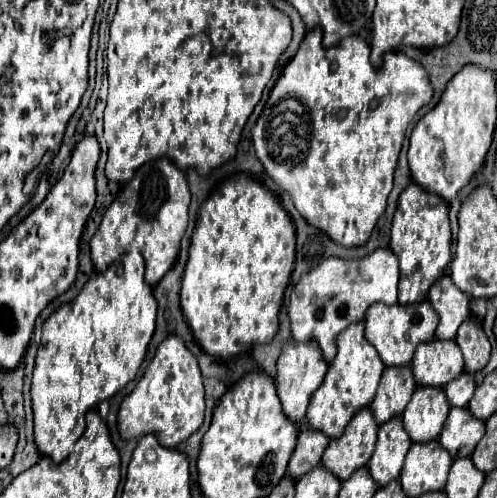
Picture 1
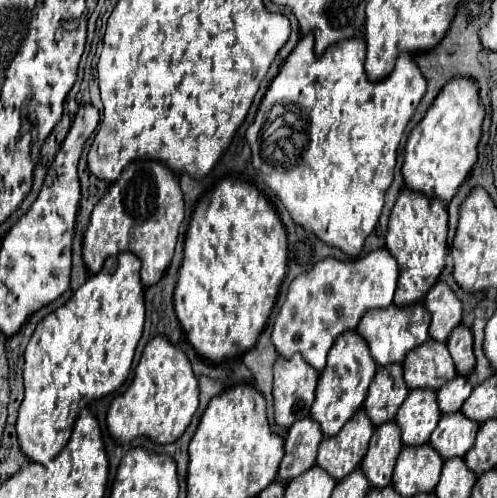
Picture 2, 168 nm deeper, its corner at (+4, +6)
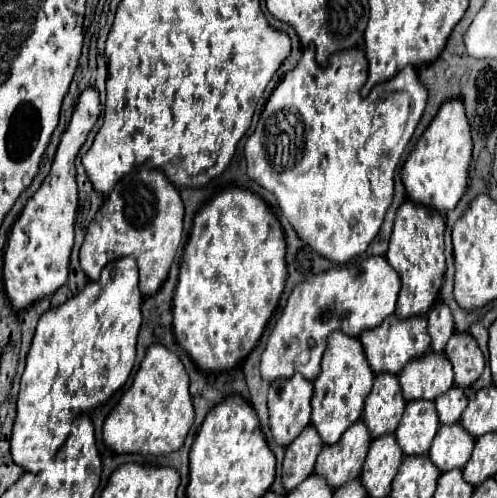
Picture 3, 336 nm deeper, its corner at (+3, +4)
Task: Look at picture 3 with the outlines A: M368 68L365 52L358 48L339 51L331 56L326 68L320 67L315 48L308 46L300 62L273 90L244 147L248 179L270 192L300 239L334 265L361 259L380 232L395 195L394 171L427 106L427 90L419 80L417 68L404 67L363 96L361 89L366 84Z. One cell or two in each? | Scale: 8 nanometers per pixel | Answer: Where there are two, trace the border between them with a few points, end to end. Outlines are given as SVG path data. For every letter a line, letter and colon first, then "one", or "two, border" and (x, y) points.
A: one

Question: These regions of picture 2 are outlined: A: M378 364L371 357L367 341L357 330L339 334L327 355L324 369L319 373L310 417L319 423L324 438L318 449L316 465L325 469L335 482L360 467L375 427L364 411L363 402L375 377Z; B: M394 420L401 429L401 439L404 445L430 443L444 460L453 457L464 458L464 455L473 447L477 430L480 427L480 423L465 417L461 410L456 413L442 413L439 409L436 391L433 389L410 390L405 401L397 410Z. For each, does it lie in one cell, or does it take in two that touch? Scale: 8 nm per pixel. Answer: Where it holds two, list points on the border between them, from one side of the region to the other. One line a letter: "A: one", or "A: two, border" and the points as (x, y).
A: two, border (362, 408), (335, 434), (324, 437)
B: two, border (442, 413), (430, 433), (429, 442)

